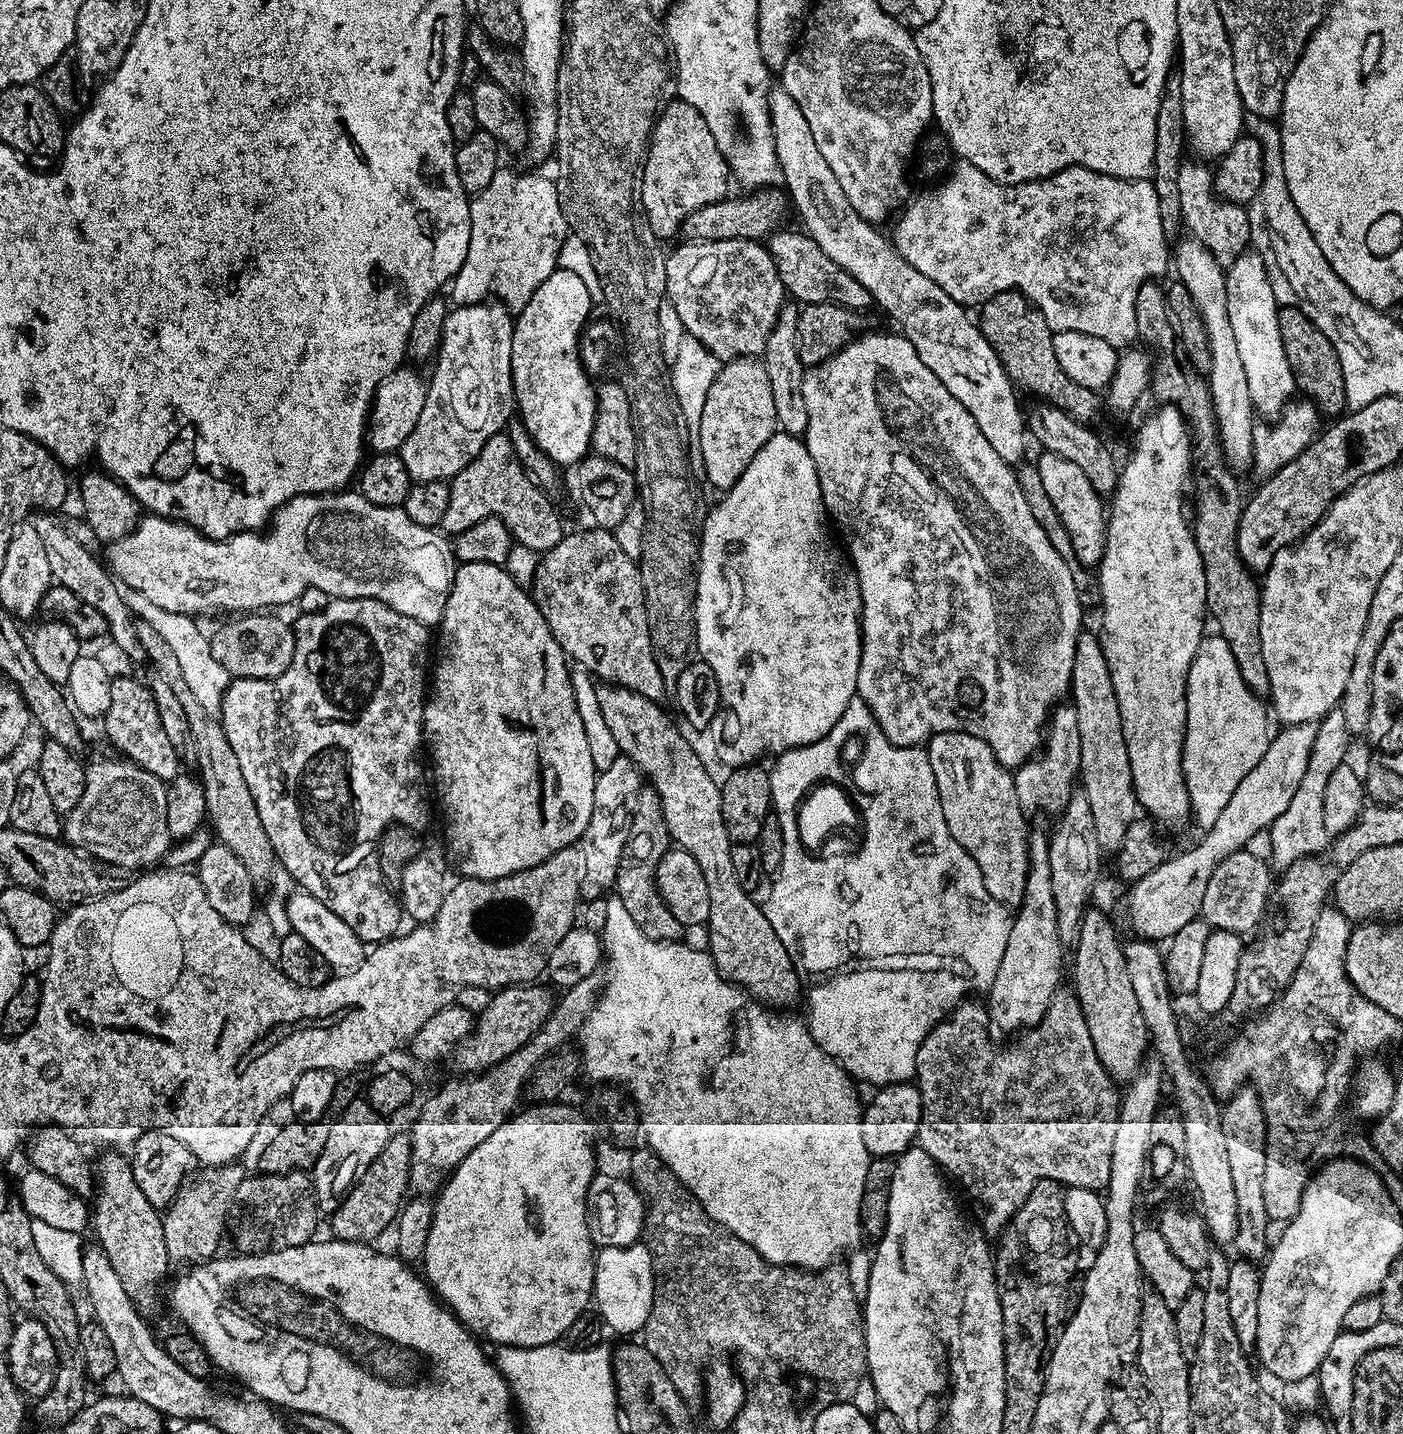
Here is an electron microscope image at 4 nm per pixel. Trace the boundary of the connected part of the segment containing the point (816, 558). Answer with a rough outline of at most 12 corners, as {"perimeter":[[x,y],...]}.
{"perimeter":[[776,431],[707,509],[695,651],[729,769],[857,699],[860,587]]}

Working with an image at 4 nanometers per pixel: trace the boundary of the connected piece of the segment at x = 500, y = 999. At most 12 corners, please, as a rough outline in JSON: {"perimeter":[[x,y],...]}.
{"perimeter":[[536,986],[501,988],[456,1046],[464,1074],[493,1068],[554,1011]]}

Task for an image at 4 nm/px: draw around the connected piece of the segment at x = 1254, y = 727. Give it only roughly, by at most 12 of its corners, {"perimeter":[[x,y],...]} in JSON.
{"perimeter":[[1226,638],[1188,671],[1194,820],[1218,822],[1268,749],[1270,712]]}

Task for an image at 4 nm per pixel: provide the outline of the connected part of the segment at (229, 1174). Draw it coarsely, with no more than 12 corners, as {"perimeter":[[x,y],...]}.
{"perimeter":[[243,1163],[209,1165],[164,1212],[171,1263],[217,1255]]}

